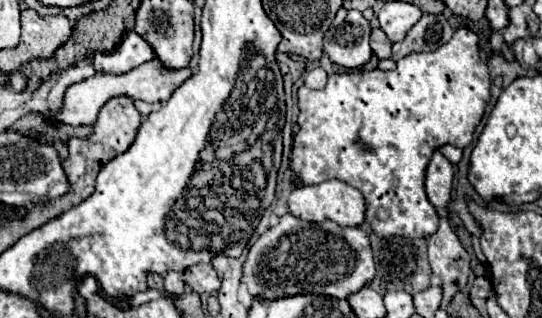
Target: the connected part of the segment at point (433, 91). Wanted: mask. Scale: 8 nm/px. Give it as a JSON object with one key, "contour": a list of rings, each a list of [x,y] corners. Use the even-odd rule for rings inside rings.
{"contour":[[[460,27],[456,29],[454,37],[450,39],[450,43],[446,45],[440,45],[436,51],[430,51],[430,53],[410,53],[406,55],[404,59],[400,59],[396,63],[396,69],[392,71],[380,71],[380,69],[374,69],[374,71],[350,71],[350,73],[332,73],[328,75],[328,85],[320,91],[314,91],[314,89],[308,89],[306,85],[302,85],[298,89],[298,107],[300,107],[300,113],[298,113],[298,125],[300,125],[300,131],[294,135],[294,143],[292,143],[292,157],[290,157],[290,169],[302,179],[304,185],[312,185],[312,183],[322,183],[322,181],[328,181],[328,179],[340,179],[352,187],[356,187],[364,201],[366,201],[366,223],[372,227],[372,231],[380,237],[380,239],[386,239],[386,237],[394,237],[394,235],[400,235],[400,237],[408,237],[408,239],[414,239],[414,237],[430,237],[432,233],[436,233],[436,227],[438,227],[438,213],[436,209],[432,207],[432,203],[428,203],[428,197],[426,197],[426,191],[424,191],[424,175],[426,175],[426,167],[428,167],[428,161],[432,157],[434,151],[438,151],[442,145],[454,145],[458,149],[464,149],[466,145],[472,143],[472,135],[474,135],[474,129],[476,125],[480,123],[484,111],[486,111],[486,105],[490,101],[490,73],[488,73],[488,65],[480,59],[480,51],[478,51],[478,35],[472,33],[470,29],[466,27]],[[378,207],[386,207],[390,217],[386,221],[380,221],[376,217],[376,209]]]}

